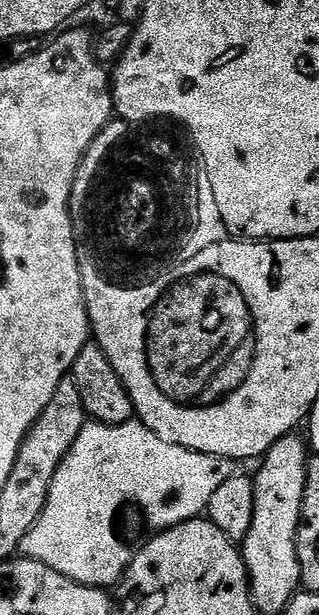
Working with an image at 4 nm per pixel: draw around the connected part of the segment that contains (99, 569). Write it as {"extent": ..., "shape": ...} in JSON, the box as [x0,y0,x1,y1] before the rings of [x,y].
{"extent":[19,418,238,589],"shape":[[[136,418],[119,426],[86,423],[79,438],[75,438],[71,450],[63,458],[59,470],[55,470],[43,514],[39,514],[35,526],[27,530],[19,549],[20,555],[27,560],[43,562],[43,566],[51,566],[51,570],[83,586],[112,589],[125,575],[131,559],[131,548],[117,537],[117,528],[113,525],[117,520],[117,511],[124,504],[138,504],[153,530],[174,528],[188,520],[198,519],[208,509],[215,490],[219,490],[227,478],[238,475],[238,472],[238,461],[163,442],[159,434],[146,428]]]}

